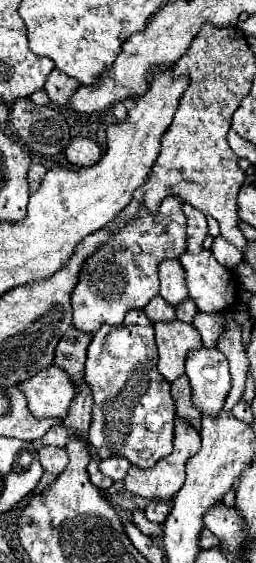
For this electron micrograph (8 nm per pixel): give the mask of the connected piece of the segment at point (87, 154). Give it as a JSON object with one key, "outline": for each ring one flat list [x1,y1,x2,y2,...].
{"outline":[[82,136,74,138,66,148,66,160,78,168,94,166,100,160,100,156,102,156,102,152,100,152,98,144,88,138,82,138]]}

